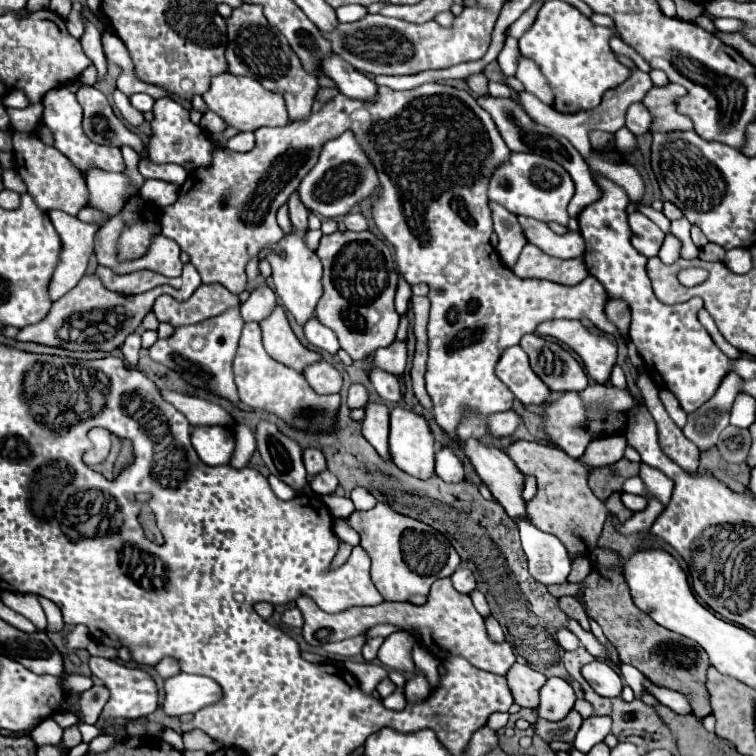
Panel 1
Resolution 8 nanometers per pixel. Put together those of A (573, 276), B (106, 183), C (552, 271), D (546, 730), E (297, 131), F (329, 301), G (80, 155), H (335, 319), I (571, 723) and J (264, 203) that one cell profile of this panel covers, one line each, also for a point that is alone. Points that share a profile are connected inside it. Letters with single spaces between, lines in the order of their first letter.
A C
B
D I
E J
F H
G

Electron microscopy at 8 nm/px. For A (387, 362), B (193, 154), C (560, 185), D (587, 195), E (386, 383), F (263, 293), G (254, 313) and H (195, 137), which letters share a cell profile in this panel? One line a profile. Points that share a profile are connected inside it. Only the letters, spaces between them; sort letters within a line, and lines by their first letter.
A
B H
C
D
E
F G

